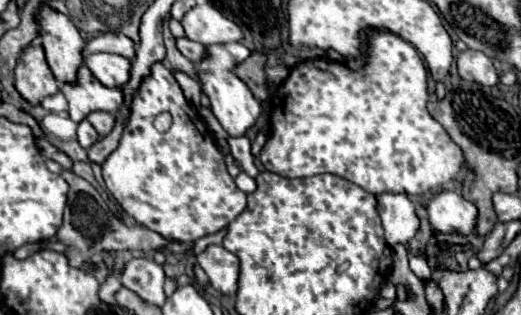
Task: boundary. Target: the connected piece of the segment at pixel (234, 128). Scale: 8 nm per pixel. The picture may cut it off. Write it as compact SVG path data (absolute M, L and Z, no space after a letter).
M230 42L220 46L206 46L204 58L196 64L196 74L198 74L198 82L202 84L202 92L210 98L214 116L230 136L242 136L264 112L262 102L256 100L252 90L248 90L248 86L244 86L244 82L240 82L240 78L232 74L236 64L244 62L248 56L250 56L250 50L242 42Z

